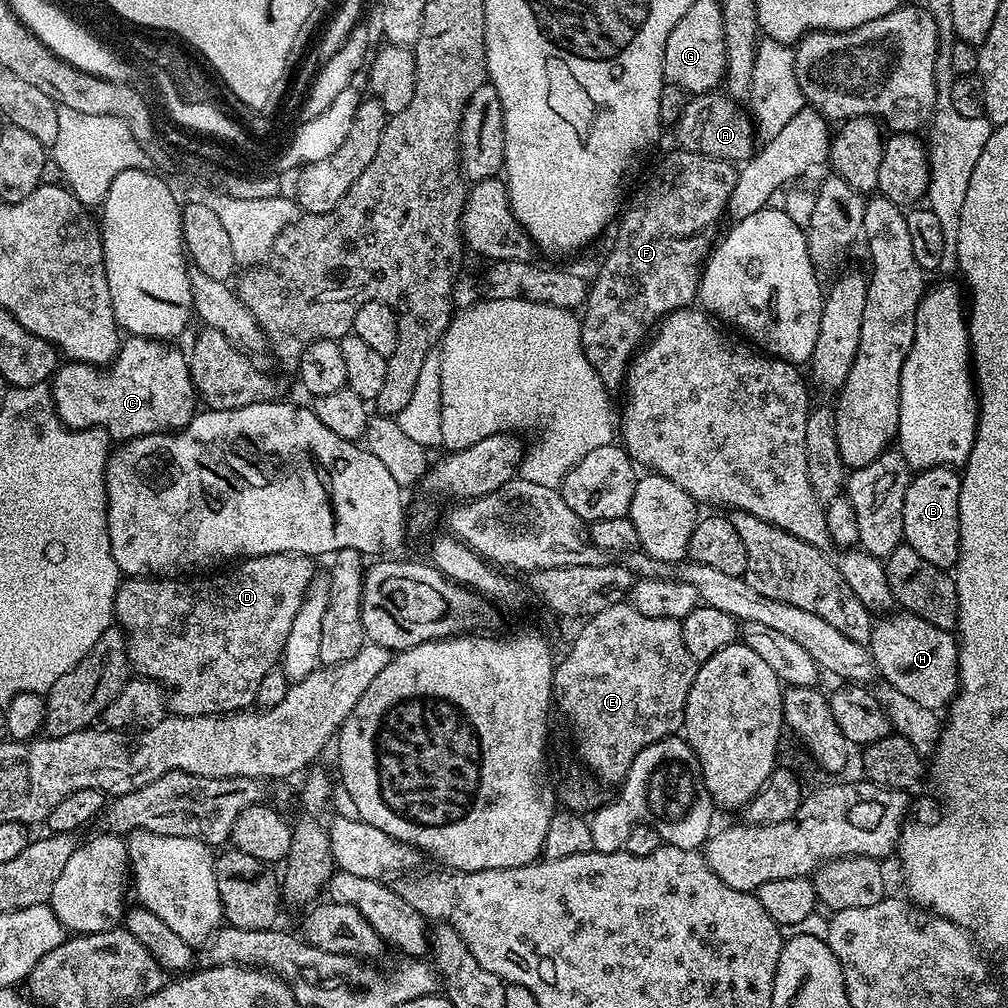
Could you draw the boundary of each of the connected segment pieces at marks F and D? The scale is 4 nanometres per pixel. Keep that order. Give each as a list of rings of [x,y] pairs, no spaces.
[[[675,151],[653,170],[652,177],[641,186],[632,205],[623,209],[618,220],[620,229],[616,232],[616,241],[596,281],[591,281],[588,303],[582,309],[582,350],[590,366],[594,366],[598,378],[602,378],[605,388],[612,394],[625,387],[632,357],[645,343],[653,325],[679,308],[690,308],[697,303],[704,261],[708,259],[717,239],[716,227],[720,219],[725,219],[730,194],[734,194],[737,169],[729,161],[710,158],[701,152]]]
[[[279,552],[273,556],[253,556],[239,561],[229,572],[208,574],[203,578],[192,578],[187,584],[184,578],[128,578],[121,583],[116,591],[116,611],[114,620],[124,629],[128,642],[128,662],[131,671],[137,677],[155,680],[161,688],[166,690],[166,708],[169,713],[177,716],[218,716],[229,712],[248,710],[255,705],[255,694],[262,678],[281,663],[286,638],[290,634],[290,626],[294,626],[294,618],[298,615],[298,608],[306,598],[306,590],[310,582],[318,574],[317,561],[311,556],[298,556],[286,552]]]

